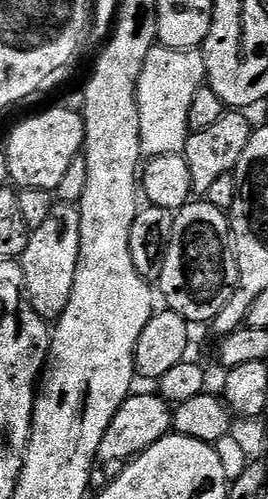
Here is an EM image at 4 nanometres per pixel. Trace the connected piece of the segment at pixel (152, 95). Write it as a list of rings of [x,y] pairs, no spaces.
[[[155,44],[144,59],[144,71],[138,80],[140,111],[140,147],[143,158],[181,154],[190,132],[190,112],[196,91],[207,84],[206,59],[198,49],[169,49]]]

